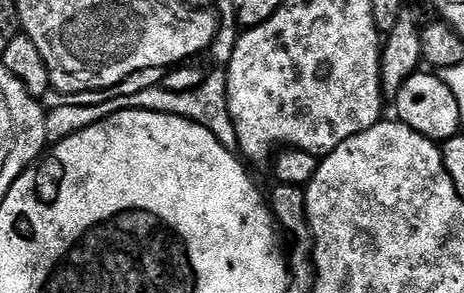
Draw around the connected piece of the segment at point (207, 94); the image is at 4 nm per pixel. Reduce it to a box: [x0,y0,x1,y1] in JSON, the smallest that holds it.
[45,72,236,146]

